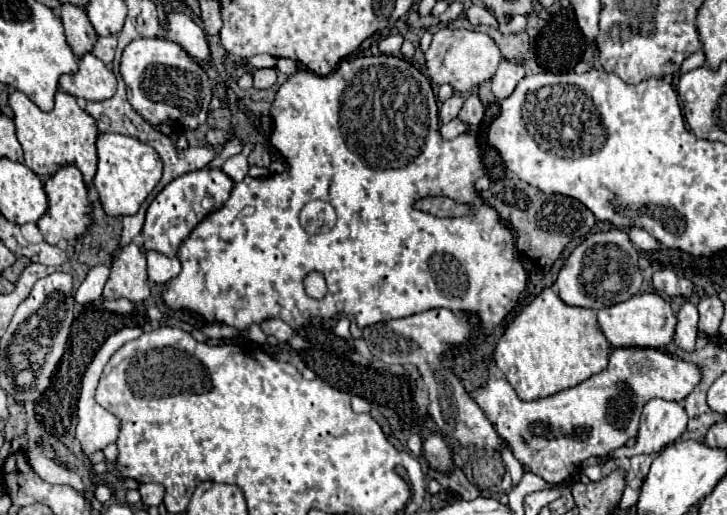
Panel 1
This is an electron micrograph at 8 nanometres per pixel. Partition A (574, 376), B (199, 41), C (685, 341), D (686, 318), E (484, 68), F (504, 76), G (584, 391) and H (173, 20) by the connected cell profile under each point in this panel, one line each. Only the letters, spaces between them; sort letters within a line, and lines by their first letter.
A
B H
C D
E
F
G

